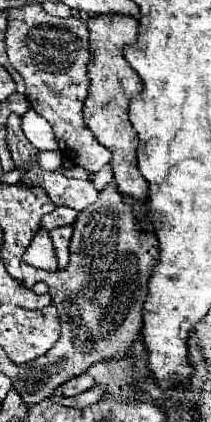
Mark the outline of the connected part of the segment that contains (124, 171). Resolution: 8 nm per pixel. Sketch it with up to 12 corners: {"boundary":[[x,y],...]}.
{"boundary":[[93,16],[85,124],[113,152],[117,190],[145,202],[129,102],[143,90],[123,50],[131,16]]}

